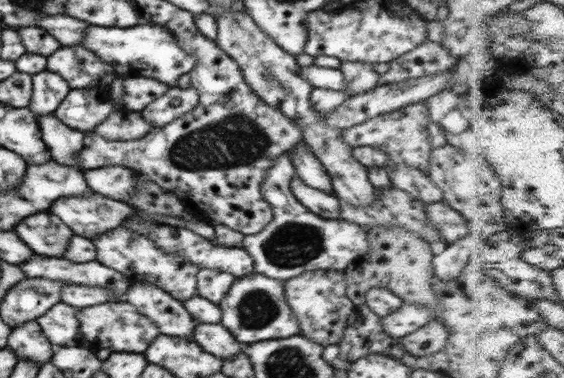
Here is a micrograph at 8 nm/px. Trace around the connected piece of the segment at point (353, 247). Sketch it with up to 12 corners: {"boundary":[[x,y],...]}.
{"boundary":[[287,150],[260,185],[272,221],[240,243],[254,272],[286,281],[344,271],[367,229],[295,198]]}

